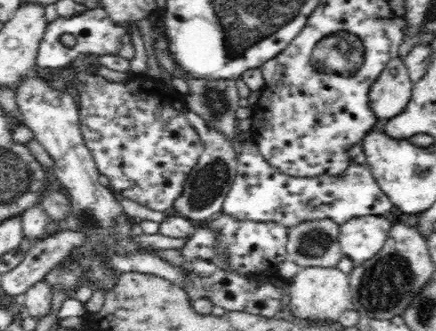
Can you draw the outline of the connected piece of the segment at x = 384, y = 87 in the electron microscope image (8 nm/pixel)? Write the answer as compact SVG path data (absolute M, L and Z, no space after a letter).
M398 56L389 61L369 92L370 108L381 124L405 110L411 101L413 86L404 60Z

